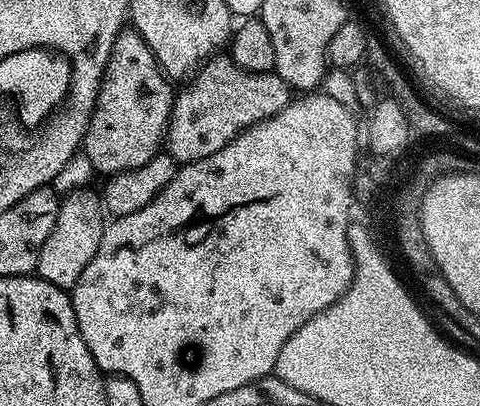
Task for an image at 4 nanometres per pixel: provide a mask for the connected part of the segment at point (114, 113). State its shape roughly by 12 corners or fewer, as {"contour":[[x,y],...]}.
{"contour":[[123,29],[81,150],[99,176],[160,154],[176,91]]}

